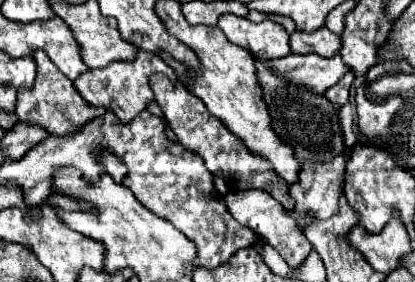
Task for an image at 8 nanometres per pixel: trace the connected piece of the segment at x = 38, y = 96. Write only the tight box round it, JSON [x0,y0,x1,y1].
[16,50,106,136]

